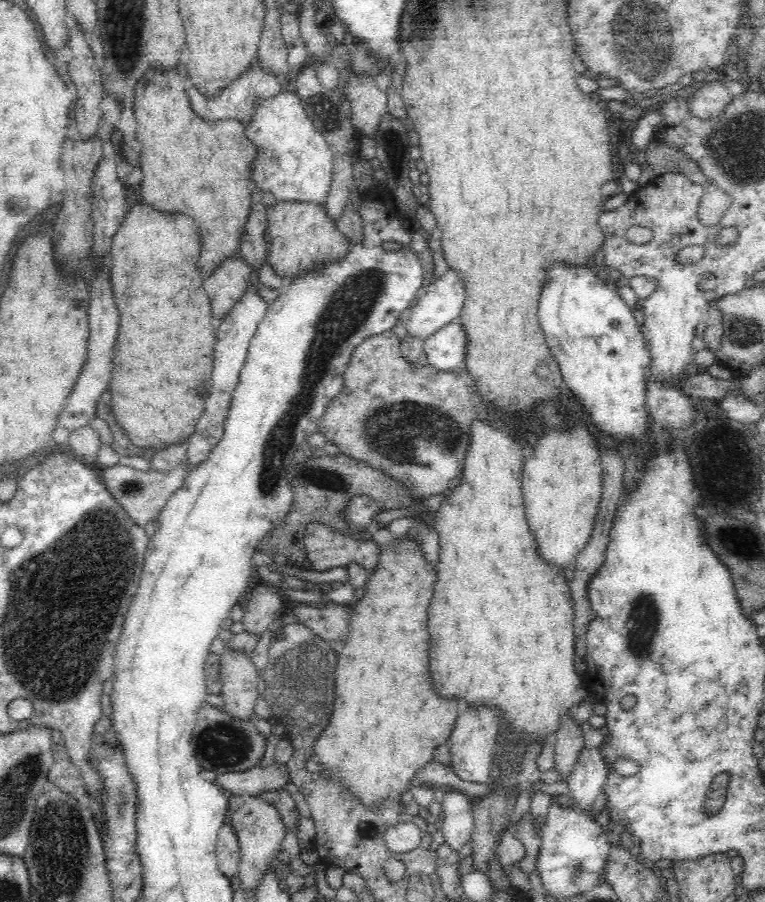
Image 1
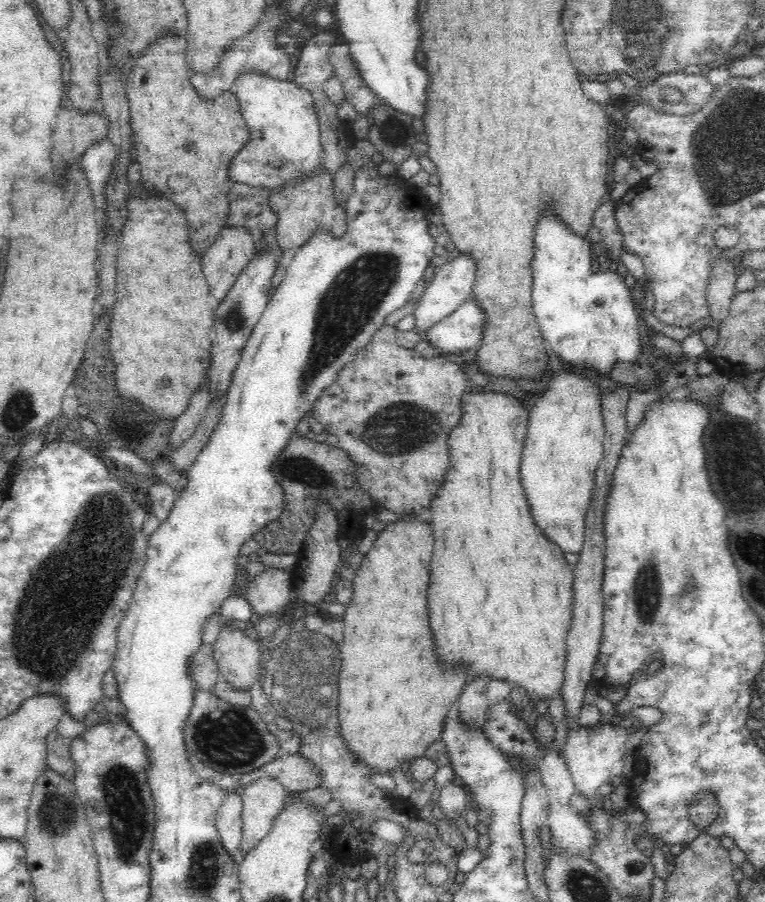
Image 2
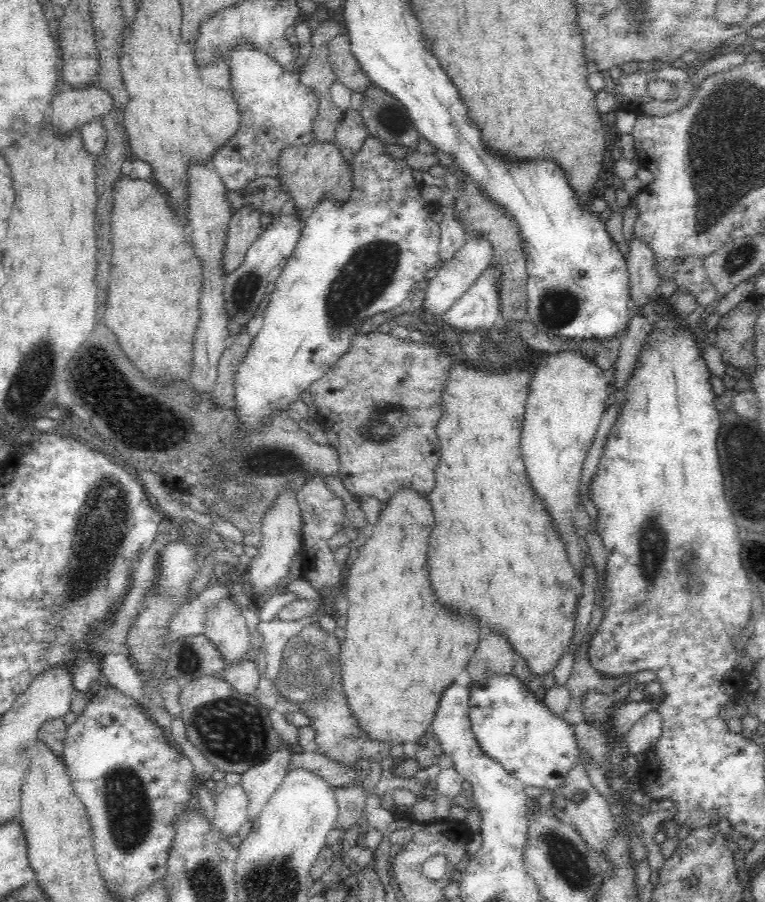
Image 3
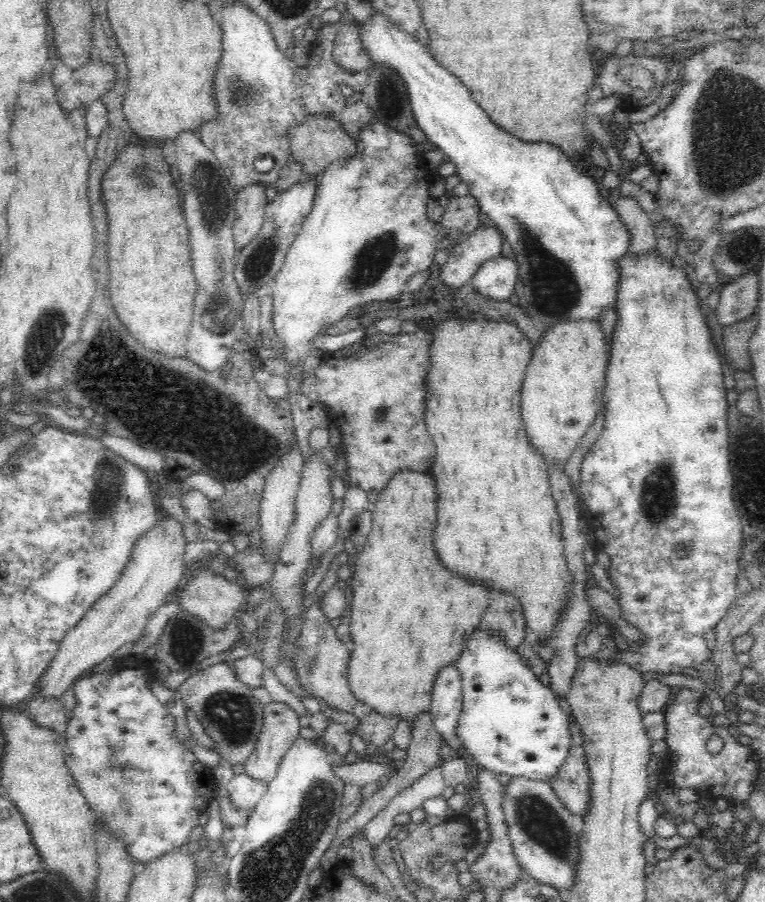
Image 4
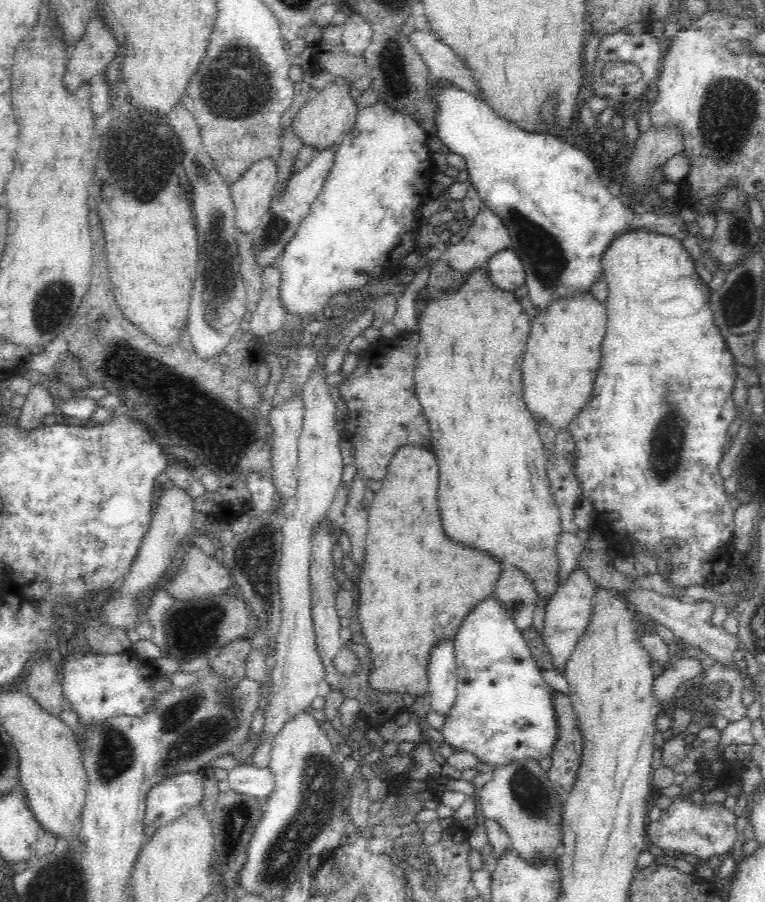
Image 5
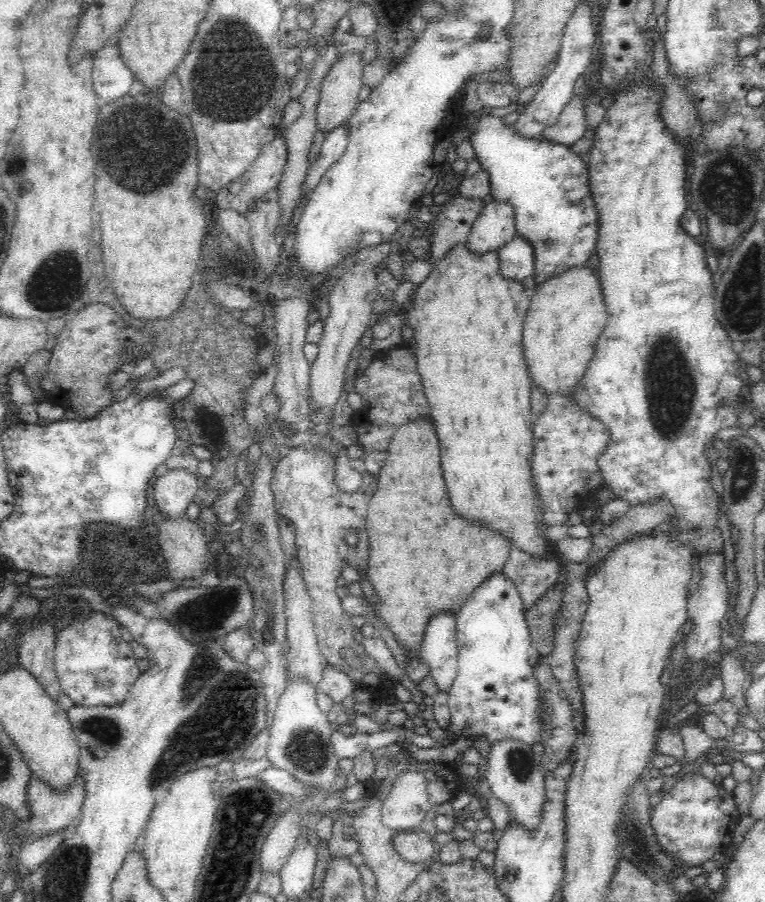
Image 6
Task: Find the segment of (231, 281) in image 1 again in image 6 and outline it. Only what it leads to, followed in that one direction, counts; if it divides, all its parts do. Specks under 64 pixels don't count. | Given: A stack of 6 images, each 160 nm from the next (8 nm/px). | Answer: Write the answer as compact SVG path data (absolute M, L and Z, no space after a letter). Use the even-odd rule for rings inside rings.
M277 135L276 138L272 139L272 142L263 146L256 160L252 162L244 175L234 179L232 183L222 188L216 196L213 196L213 202L218 204L220 209L236 210L241 216L246 216L260 196L264 196L268 190L278 187L284 173L287 156L287 143L280 139L280 135Z

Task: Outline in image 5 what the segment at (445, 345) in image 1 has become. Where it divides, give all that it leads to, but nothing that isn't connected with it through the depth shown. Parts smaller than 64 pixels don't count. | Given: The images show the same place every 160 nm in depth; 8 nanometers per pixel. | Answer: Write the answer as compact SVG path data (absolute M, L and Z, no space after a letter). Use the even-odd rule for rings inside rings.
M509 247L496 252L487 262L486 275L498 289L513 292L522 284L525 284L524 269L516 252Z

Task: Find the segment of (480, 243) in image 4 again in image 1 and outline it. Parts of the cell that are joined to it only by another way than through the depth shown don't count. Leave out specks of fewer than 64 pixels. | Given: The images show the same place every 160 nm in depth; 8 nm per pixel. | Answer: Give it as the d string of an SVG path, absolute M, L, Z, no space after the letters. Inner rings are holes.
M447 269L442 278L423 289L411 307L410 319L404 324L407 334L424 341L444 326L458 322L464 298L460 273Z

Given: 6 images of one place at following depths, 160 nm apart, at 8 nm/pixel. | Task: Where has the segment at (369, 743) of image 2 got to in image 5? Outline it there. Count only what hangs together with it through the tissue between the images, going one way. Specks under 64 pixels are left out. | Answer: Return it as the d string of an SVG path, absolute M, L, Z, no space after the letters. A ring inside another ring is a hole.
M404 445L397 451L392 462L387 466L387 475L381 480L381 490L375 492L372 506L367 509L369 527L364 546L366 556L364 556L364 564L361 565L359 576L359 604L355 618L365 640L364 644L367 645L370 652L372 664L369 675L370 687L379 694L396 694L403 698L402 695L407 693L410 697L418 700L418 698L429 694L428 664L430 664L433 646L446 639L454 641L459 626L474 606L485 598L493 596L493 590L504 568L492 556L472 550L472 548L466 548L466 546L460 546L444 536L442 524L440 524L440 514L438 514L438 504L436 504L438 502L438 464L436 464L432 450L430 448L424 449L420 445Z

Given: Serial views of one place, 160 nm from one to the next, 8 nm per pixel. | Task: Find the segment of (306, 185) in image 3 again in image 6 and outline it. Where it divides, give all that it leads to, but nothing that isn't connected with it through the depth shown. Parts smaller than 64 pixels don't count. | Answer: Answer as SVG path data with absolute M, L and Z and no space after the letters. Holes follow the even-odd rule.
M346 53L337 59L320 84L320 94L318 94L318 104L316 104L316 130L326 134L337 126L346 124L358 108L356 104L359 102L358 93L362 85L363 63L361 54Z

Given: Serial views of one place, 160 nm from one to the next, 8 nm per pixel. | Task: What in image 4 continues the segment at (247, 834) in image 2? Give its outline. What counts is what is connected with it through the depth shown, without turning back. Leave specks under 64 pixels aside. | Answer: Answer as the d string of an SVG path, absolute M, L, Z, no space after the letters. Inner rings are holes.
M282 702L263 706L263 715L264 730L243 769L250 777L268 784L276 776L283 754L299 737L301 726L298 714Z

